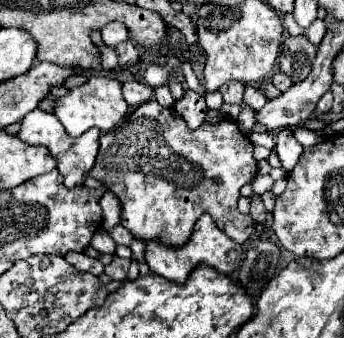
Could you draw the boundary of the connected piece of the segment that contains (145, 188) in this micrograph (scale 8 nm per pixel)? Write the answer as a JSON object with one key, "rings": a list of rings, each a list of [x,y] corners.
{"rings":[[[149,100],[125,116],[111,132],[101,136],[91,176],[103,182],[121,200],[121,224],[129,228],[135,238],[145,242],[161,238],[163,244],[185,244],[203,212],[209,212],[215,224],[235,242],[243,244],[251,238],[255,222],[249,214],[241,214],[237,210],[237,200],[239,188],[253,182],[257,176],[257,162],[253,158],[253,142],[239,130],[237,122],[229,118],[223,118],[217,124],[203,122],[199,128],[191,130],[187,128],[183,116],[179,116],[173,108],[165,108],[157,100]]]}

